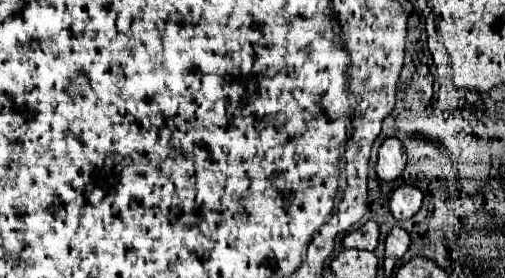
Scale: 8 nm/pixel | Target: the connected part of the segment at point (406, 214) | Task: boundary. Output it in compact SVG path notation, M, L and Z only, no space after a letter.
M399 186L391 194L389 210L395 216L395 220L401 222L401 220L409 220L411 216L415 216L421 208L421 202L423 202L423 192L419 188Z

